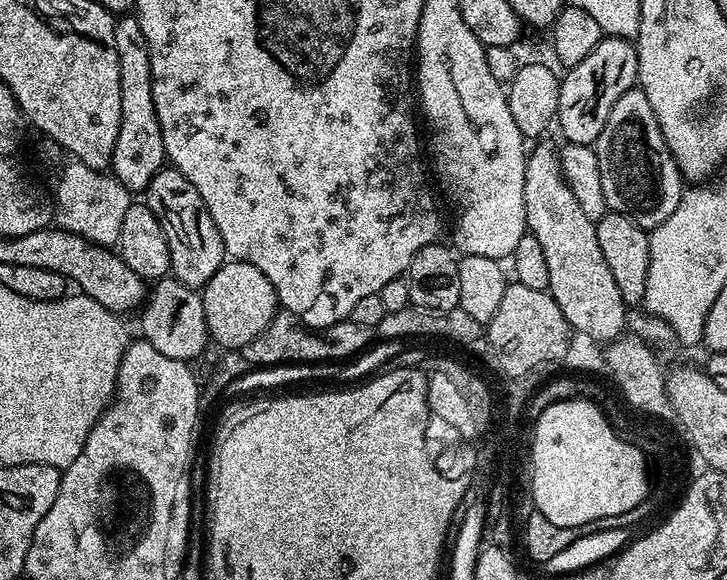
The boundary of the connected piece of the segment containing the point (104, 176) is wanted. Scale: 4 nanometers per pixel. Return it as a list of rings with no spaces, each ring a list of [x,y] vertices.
[[[69,159],[67,163],[56,184],[55,223],[95,244],[115,245],[118,230],[122,230],[122,218],[126,218],[126,210],[134,202],[133,193],[107,171],[94,170],[81,160]]]

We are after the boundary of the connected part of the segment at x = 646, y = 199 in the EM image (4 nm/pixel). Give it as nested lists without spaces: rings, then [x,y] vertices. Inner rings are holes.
[[[633,86],[614,102],[614,110],[610,110],[610,118],[606,118],[606,126],[602,126],[602,134],[598,134],[595,142],[598,170],[602,174],[602,194],[606,194],[609,209],[623,216],[629,216],[639,228],[651,230],[678,210],[680,199],[686,191],[686,181],[680,175],[678,166],[670,154],[664,141],[662,130],[658,126],[658,118],[654,110],[650,110],[650,98],[638,86]]]

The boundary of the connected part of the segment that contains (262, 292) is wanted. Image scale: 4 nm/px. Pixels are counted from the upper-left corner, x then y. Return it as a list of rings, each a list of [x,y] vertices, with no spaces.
[[[225,259],[224,265],[206,282],[202,289],[202,310],[206,310],[206,326],[208,335],[213,341],[221,344],[224,350],[242,350],[250,338],[262,334],[266,326],[275,318],[278,311],[276,291],[258,270],[258,266],[250,266],[250,262]]]

